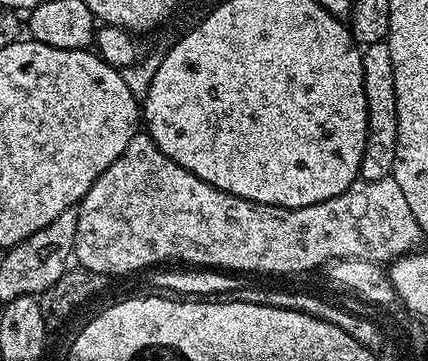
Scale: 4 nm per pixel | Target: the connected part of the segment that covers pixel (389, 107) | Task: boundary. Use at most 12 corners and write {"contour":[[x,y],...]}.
{"contour":[[362,50],[367,138],[359,177],[392,176],[397,151],[393,58]]}

